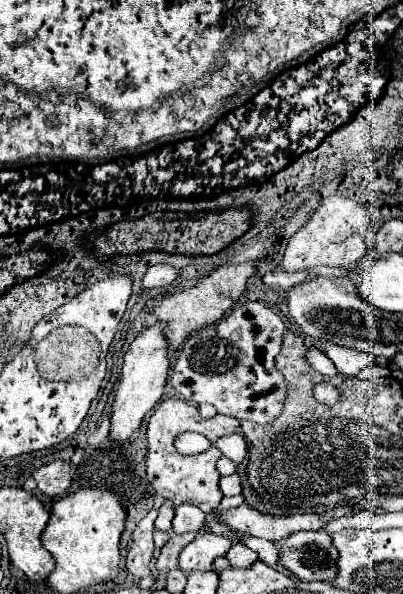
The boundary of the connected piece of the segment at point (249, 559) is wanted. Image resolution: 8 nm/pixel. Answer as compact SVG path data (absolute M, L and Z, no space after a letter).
M235 543L225 557L229 561L229 567L233 567L233 569L247 569L257 561L257 553L241 543Z

